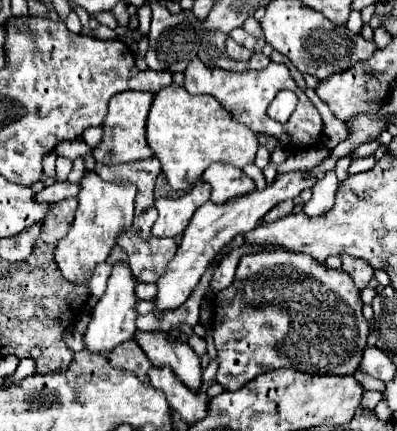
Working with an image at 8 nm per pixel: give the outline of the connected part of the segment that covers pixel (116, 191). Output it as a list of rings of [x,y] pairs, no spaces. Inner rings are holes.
[[[94,172],[84,174],[84,178],[78,182],[78,208],[74,214],[74,220],[70,224],[70,230],[64,238],[56,242],[56,262],[64,274],[66,280],[84,284],[88,282],[94,266],[98,262],[104,262],[116,244],[116,238],[122,230],[128,230],[134,218],[134,198],[136,198],[136,186],[134,184],[122,184],[122,182],[106,182]]]

